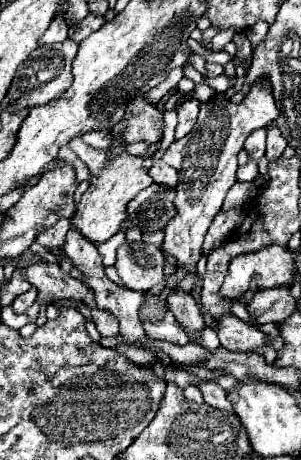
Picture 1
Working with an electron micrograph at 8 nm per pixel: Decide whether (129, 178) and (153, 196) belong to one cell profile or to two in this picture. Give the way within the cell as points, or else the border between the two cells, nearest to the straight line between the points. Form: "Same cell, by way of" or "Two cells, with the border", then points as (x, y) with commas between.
Two cells, with the border (121, 229), (121, 226), (128, 220), (128, 205), (136, 198), (140, 191), (147, 189), (153, 183)

